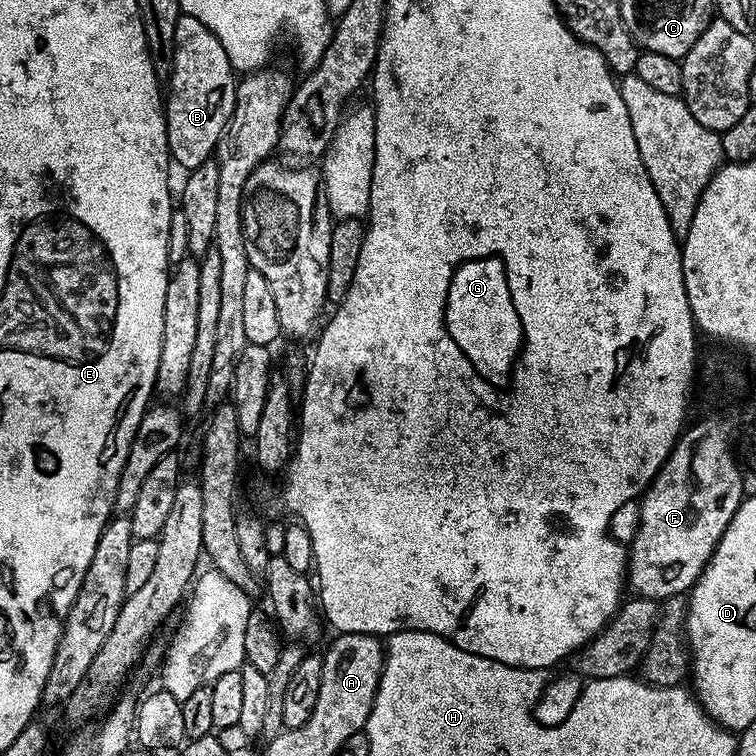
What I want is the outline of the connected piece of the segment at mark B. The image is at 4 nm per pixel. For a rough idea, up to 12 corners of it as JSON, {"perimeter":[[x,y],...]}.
{"perimeter":[[198,18],[174,30],[168,155],[213,159],[238,76]]}

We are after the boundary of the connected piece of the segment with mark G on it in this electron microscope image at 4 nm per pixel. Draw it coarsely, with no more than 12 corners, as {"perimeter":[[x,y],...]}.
{"perimeter":[[500,257],[456,269],[448,336],[481,380],[511,381],[524,331]]}

